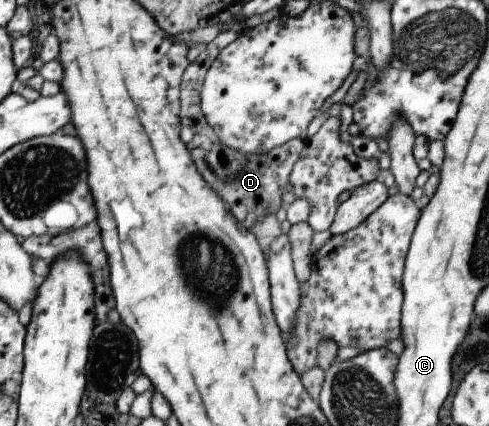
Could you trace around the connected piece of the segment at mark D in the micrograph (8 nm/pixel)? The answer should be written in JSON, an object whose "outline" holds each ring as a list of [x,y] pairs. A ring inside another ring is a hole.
{"outline":[[[233,22],[229,25],[227,31],[219,32],[209,43],[201,46],[200,53],[193,62],[189,62],[182,77],[180,78],[180,94],[178,100],[180,103],[179,117],[181,125],[189,126],[193,130],[190,141],[193,141],[193,147],[187,143],[191,149],[191,157],[195,161],[195,167],[199,169],[203,181],[209,185],[227,202],[230,207],[231,215],[247,229],[251,229],[264,215],[273,214],[281,203],[281,193],[289,186],[288,177],[295,161],[299,157],[299,152],[303,147],[303,138],[293,138],[281,145],[275,146],[267,153],[248,154],[239,153],[234,149],[229,149],[226,145],[220,144],[216,135],[207,125],[200,110],[200,91],[207,69],[210,68],[211,61],[217,57],[217,54],[232,41],[237,39],[241,32],[248,28],[247,22]]]}

